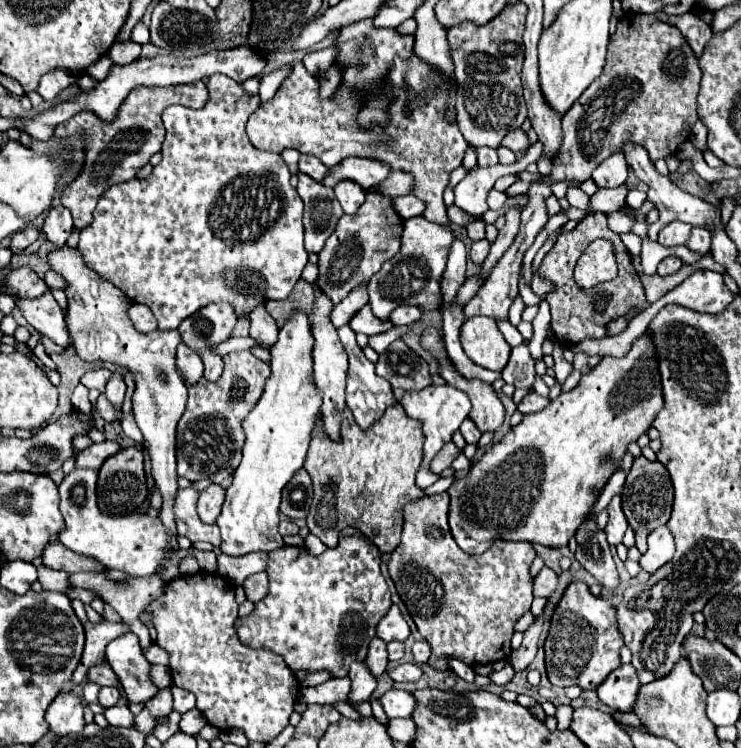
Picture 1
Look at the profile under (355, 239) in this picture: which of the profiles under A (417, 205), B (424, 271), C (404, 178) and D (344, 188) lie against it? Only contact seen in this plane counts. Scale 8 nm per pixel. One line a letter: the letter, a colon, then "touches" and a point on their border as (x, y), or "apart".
A: touches (397, 210)
B: touches (393, 255)
C: touches (383, 193)
D: touches (358, 208)

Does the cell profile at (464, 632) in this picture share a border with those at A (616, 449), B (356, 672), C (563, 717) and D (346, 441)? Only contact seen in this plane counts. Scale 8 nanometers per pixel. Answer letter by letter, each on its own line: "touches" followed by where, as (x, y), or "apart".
A: touches (512, 540)
B: apart
C: apart
D: touches (402, 521)

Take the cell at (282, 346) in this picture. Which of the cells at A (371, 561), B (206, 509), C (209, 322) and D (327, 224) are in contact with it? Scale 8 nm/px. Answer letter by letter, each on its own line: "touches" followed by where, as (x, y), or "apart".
A: touches (275, 548)
B: touches (222, 506)
C: apart
D: apart

